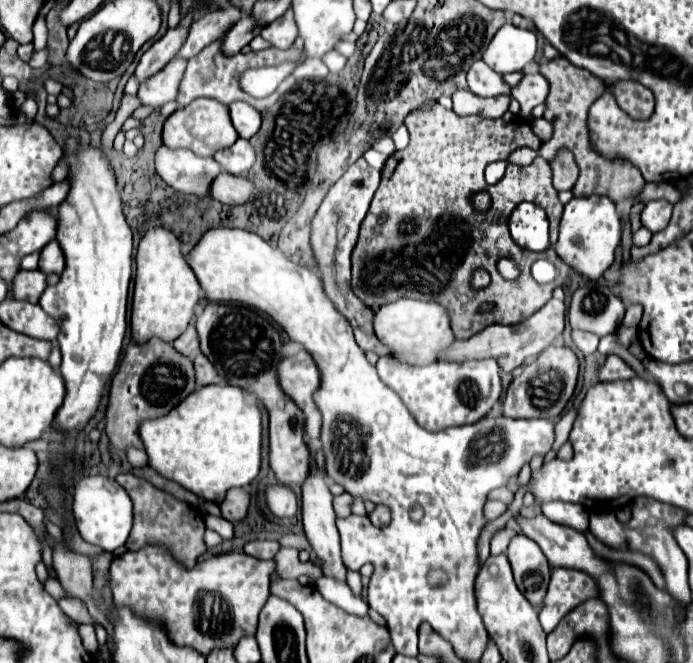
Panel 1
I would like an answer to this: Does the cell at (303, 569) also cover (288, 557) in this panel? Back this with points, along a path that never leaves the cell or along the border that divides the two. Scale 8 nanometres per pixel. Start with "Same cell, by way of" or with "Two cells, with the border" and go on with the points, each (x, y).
Same cell, by way of (294, 565)

